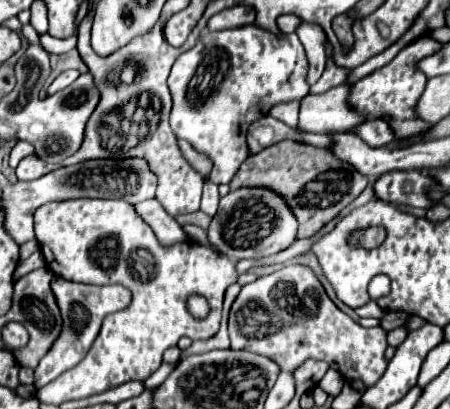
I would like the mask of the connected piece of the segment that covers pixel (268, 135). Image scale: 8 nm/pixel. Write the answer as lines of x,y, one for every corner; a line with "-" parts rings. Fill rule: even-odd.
269,115
257,119
247,131
247,145
249,145
251,155
255,155
255,153
263,151
265,147
279,143
283,139
289,139
295,143
305,143
305,145
315,145
315,147
327,147
329,145
327,135
313,135
313,133
301,131
301,129
299,131
291,129
289,125
277,121

